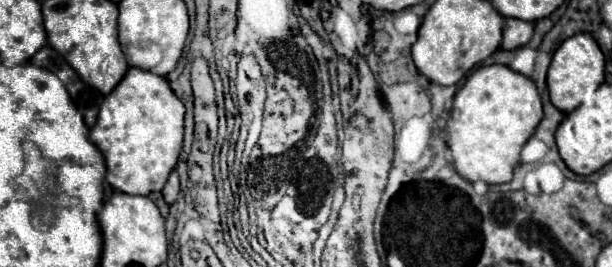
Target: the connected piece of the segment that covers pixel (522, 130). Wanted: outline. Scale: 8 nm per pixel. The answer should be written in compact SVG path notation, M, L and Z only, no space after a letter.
M503 64L477 68L455 94L453 110L447 120L447 146L451 148L455 170L469 182L509 182L519 164L521 148L533 136L541 118L543 106L531 78Z

